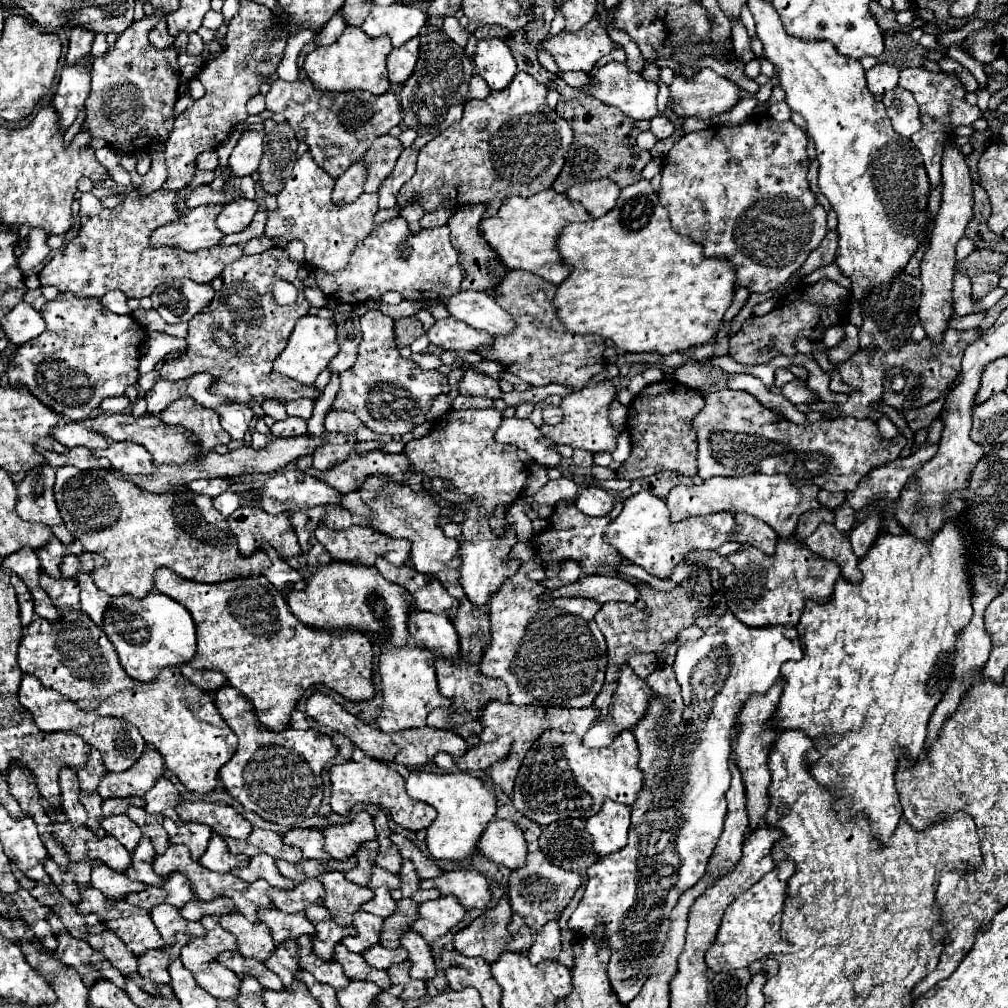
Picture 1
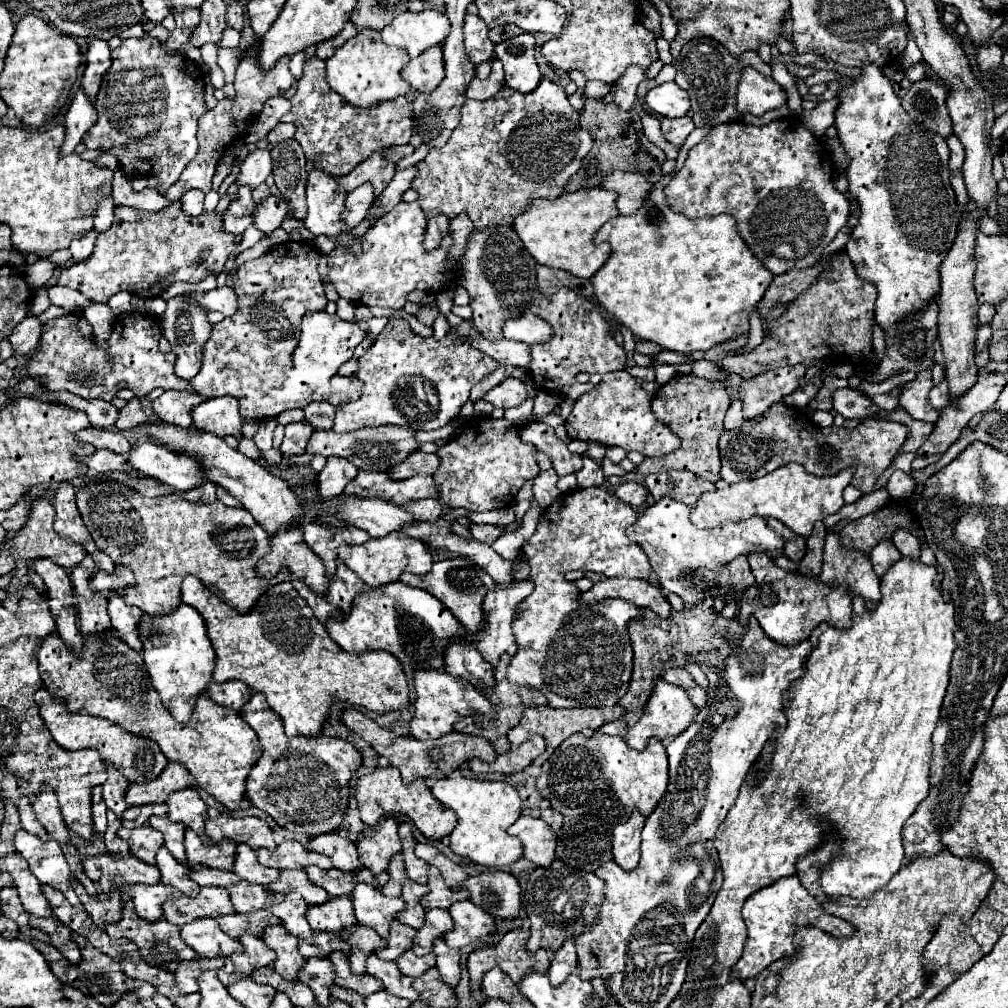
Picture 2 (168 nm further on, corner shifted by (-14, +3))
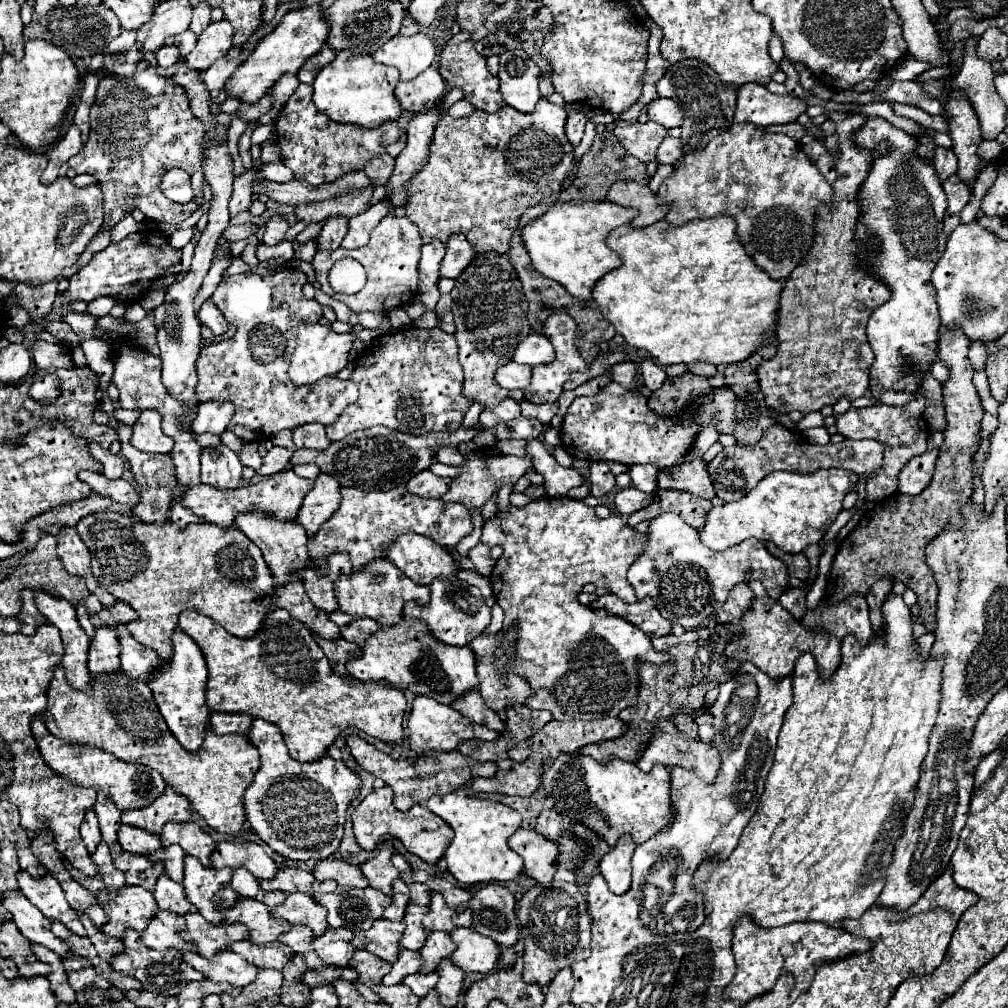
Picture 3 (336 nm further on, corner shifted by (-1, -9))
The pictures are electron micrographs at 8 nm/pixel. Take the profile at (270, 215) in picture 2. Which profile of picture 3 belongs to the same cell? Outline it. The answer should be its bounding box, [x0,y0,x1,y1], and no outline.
[262,216,288,244]

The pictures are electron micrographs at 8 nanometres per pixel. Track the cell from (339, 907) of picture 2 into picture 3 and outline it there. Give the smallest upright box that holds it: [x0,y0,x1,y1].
[312,928,354,966]

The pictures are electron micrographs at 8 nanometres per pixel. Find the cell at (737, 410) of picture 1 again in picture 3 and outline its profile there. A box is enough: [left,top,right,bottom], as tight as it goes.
[708,424,884,502]

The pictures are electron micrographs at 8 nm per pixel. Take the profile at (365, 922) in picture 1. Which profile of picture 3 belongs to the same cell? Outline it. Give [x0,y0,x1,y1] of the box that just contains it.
[382,948,422,986]

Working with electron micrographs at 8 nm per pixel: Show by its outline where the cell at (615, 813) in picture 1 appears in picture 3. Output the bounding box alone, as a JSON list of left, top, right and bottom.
[600,834,636,894]

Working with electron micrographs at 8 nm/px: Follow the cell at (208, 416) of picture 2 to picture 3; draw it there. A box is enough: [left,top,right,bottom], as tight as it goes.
[190,402,234,436]

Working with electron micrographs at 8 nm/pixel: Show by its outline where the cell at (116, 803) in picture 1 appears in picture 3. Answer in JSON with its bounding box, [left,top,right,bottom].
[118,824,160,854]

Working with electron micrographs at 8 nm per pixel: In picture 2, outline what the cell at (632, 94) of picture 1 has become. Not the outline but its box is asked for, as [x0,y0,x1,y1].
[645,82,691,118]

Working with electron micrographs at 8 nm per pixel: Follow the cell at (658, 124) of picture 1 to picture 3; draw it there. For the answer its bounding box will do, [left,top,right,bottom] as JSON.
[656,136,682,164]

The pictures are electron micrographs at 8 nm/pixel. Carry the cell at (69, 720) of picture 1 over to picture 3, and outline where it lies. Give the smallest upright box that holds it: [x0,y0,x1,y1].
[32,716,164,810]

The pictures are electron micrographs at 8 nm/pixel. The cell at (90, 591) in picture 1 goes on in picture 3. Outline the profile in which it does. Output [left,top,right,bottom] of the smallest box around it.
[114,624,160,680]

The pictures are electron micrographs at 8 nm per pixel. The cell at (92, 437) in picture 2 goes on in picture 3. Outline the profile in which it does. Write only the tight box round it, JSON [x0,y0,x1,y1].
[88,444,124,478]

